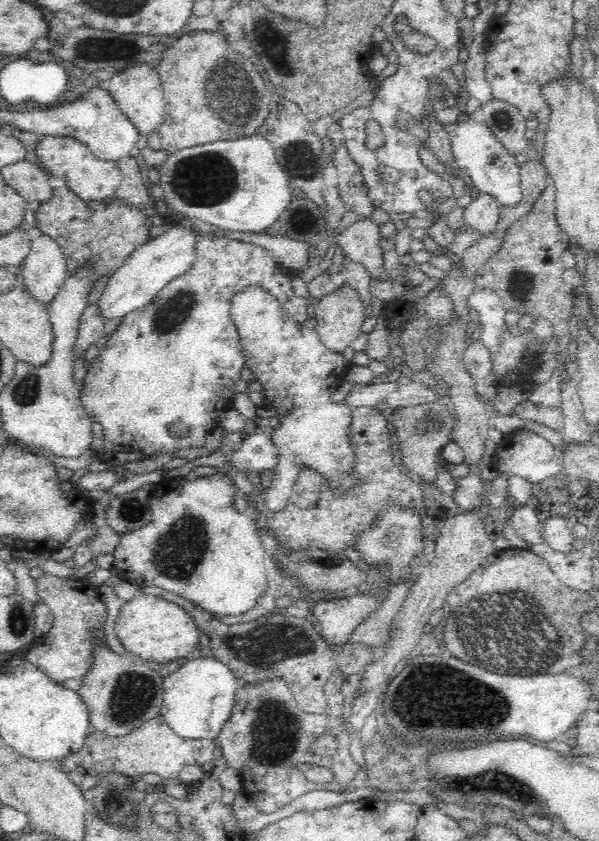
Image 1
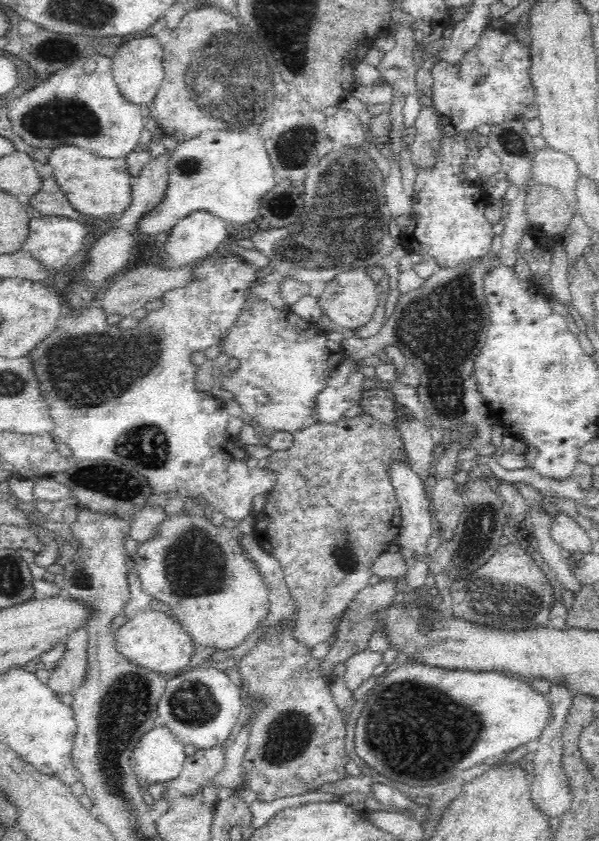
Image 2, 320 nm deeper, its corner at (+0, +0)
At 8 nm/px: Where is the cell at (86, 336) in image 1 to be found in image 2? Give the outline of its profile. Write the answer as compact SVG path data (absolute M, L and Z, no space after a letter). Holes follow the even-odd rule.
M140 264L138 267L132 268L129 272L113 279L108 290L104 292L104 296L100 298L98 305L106 316L118 314L118 316L132 316L132 314L141 308L144 308L148 302L162 298L166 291L171 288L181 287L185 285L191 278L191 269L189 267L180 268L177 271L167 271L154 265Z

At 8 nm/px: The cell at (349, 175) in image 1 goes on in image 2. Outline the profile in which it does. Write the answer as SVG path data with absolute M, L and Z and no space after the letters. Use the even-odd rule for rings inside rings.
M338 108L337 112L326 117L326 134L342 147L365 149L367 137L361 120L348 109Z

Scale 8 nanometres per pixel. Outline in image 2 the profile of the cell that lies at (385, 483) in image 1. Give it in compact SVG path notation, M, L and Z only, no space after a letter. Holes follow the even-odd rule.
M362 413L355 418L342 417L334 422L322 422L301 430L293 434L294 444L286 451L277 451L270 454L268 458L264 458L254 464L261 469L272 469L276 471L276 484L270 492L268 492L267 502L264 508L254 517L254 528L252 535L260 546L282 565L284 578L289 587L289 592L294 599L295 604L299 608L298 622L294 626L294 637L306 645L313 648L319 642L328 641L330 636L336 630L336 623L341 620L343 612L349 606L350 601L358 595L359 591L370 586L371 564L374 559L377 559L382 553L389 550L390 544L396 538L400 528L401 521L401 506L396 489L393 485L393 479L389 475L390 466L395 463L402 463L410 467L410 457L406 451L405 441L402 439L402 432L398 427L389 427L388 425L378 422L372 415Z

